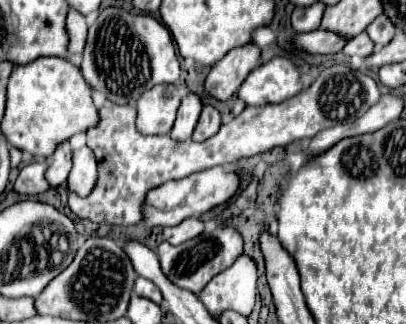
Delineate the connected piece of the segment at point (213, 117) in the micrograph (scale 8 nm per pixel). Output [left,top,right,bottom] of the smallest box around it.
[191,105,221,141]

